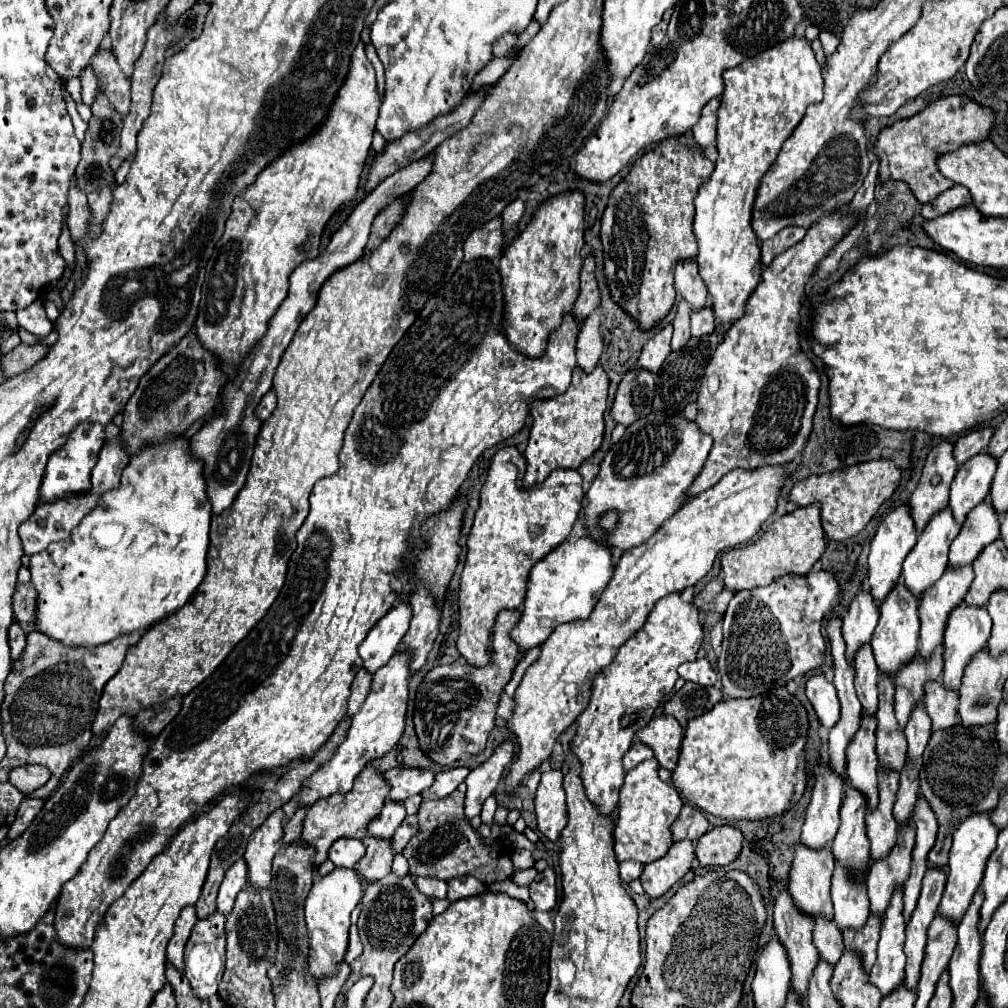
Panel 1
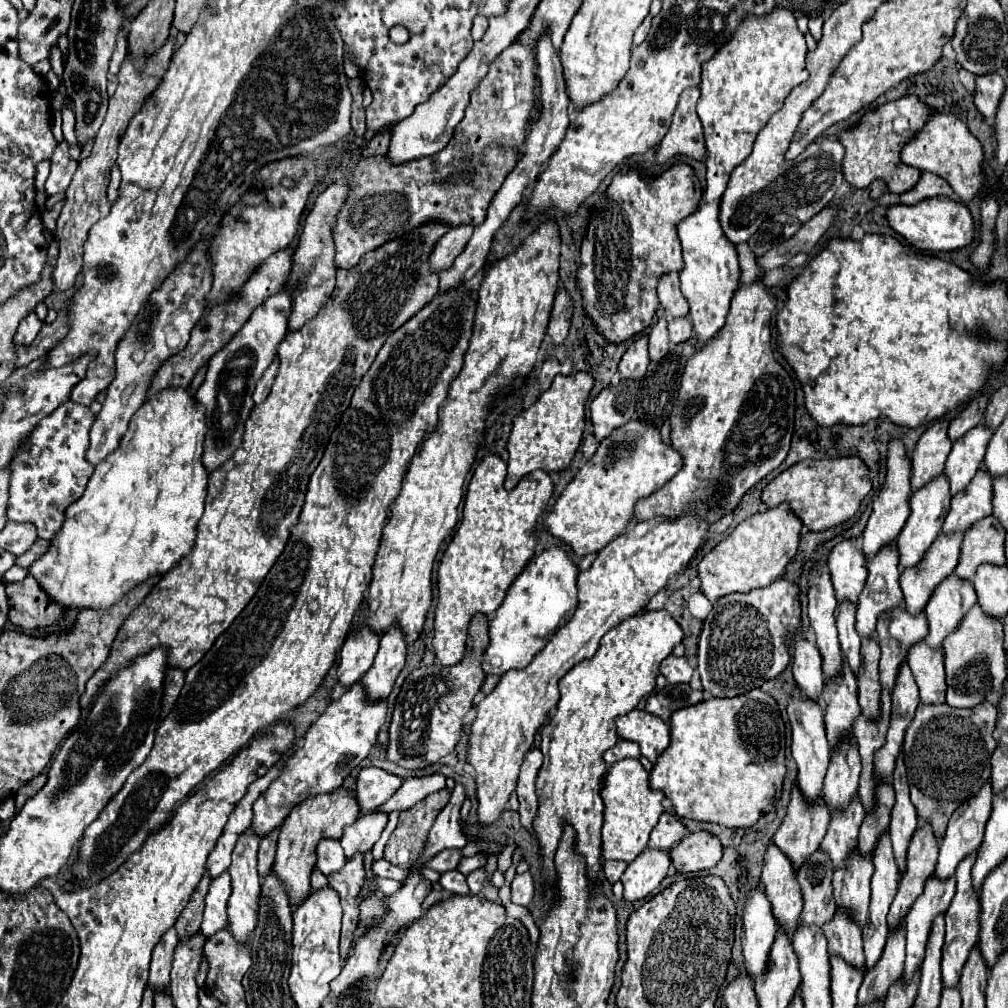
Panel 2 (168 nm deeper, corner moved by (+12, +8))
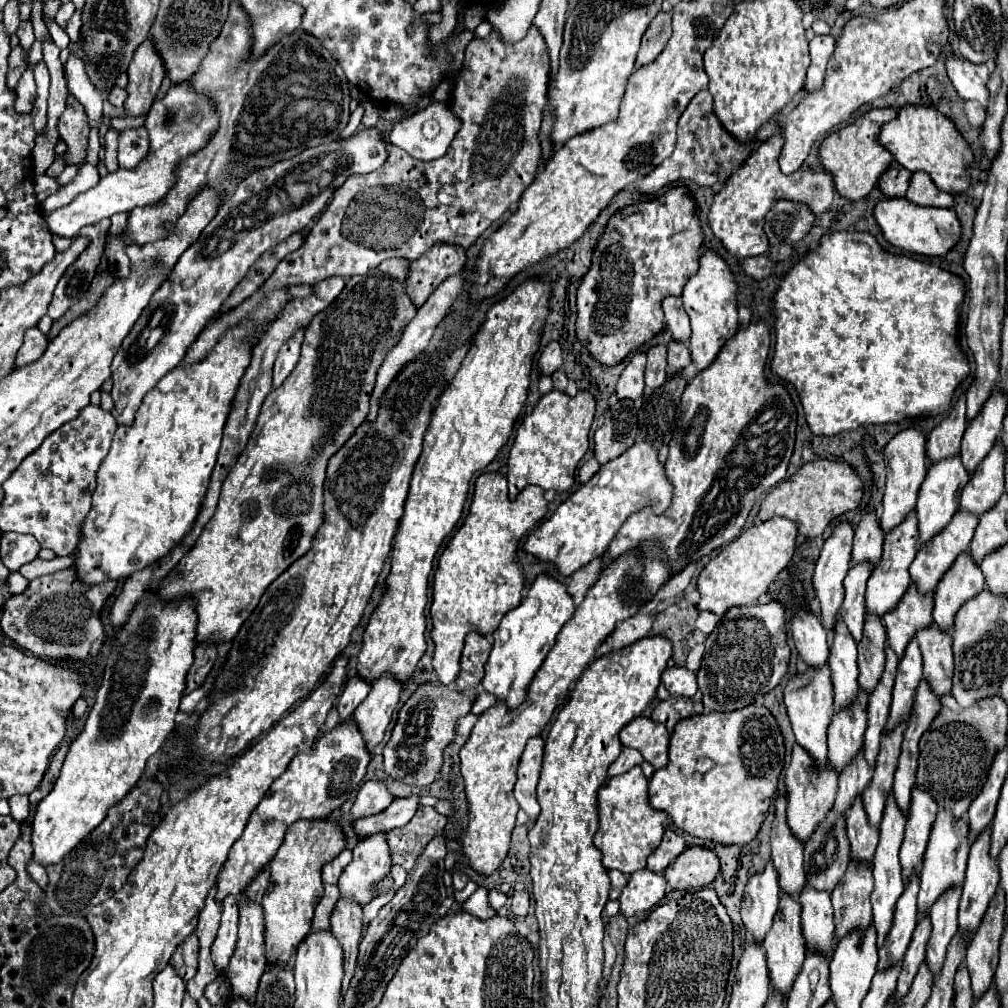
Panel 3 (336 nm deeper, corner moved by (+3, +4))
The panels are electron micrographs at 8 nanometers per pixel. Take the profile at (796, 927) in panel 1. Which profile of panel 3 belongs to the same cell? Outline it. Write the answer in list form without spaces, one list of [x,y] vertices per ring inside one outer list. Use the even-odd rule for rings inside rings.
[[[777,797],[775,807],[777,813],[771,829],[771,861],[779,873],[781,891],[797,897],[807,883],[803,871],[803,843],[791,835],[791,829],[785,823],[785,797]]]

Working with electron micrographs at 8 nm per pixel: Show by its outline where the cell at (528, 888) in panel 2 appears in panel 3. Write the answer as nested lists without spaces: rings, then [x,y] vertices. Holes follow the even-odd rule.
[[[527,889],[515,891],[515,893],[513,893],[513,901],[511,901],[511,911],[513,911],[517,917],[525,917],[527,911],[529,911],[529,903],[531,903],[531,895],[529,895]]]

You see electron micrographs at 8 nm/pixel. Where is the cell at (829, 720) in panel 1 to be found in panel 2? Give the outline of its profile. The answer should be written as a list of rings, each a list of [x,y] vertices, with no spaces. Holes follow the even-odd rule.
[[[800,639],[794,643],[792,671],[800,691],[806,693],[806,697],[810,699],[818,699],[824,689],[822,657],[820,651],[808,639]]]

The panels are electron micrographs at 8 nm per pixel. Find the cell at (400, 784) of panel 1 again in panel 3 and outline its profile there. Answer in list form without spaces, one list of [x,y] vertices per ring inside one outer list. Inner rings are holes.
[[[365,781],[357,793],[351,815],[353,819],[361,819],[361,817],[381,813],[391,805],[393,799],[395,797],[391,795],[389,787],[383,781]]]

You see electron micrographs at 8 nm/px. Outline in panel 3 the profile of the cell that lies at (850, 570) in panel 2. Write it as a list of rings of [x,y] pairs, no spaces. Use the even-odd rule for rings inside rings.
[[[867,513],[861,523],[855,529],[855,539],[853,539],[853,551],[851,551],[851,563],[869,563],[875,567],[881,559],[881,549],[883,549],[883,539],[885,533],[879,527],[877,515]]]

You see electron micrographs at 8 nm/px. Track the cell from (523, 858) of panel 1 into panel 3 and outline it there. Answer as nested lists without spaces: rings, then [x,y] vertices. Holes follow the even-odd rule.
[[[477,889],[467,901],[461,903],[461,909],[481,919],[489,919],[495,915],[495,909],[489,905],[489,891],[485,889]]]

